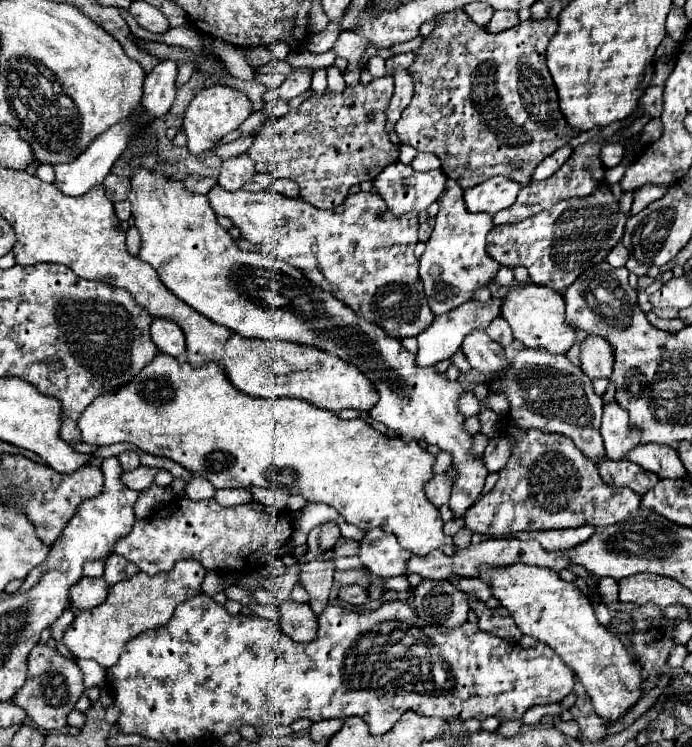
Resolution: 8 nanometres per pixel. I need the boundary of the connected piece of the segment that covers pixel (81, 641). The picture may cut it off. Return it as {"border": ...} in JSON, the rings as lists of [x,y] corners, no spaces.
{"border":[[[181,560],[171,572],[161,572],[157,576],[139,572],[131,580],[111,586],[109,596],[101,606],[79,612],[75,622],[65,632],[63,644],[73,652],[75,658],[95,660],[103,668],[111,668],[119,660],[119,652],[125,642],[141,632],[165,626],[181,602],[201,594],[201,582],[205,574],[207,570],[197,560]]]}

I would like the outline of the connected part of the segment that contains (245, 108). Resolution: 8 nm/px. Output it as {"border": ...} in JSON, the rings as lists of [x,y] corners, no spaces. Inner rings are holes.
{"border":[[[207,86],[203,88],[187,106],[185,110],[185,120],[183,120],[183,132],[187,134],[187,150],[191,154],[201,154],[207,152],[211,148],[215,148],[215,144],[219,144],[219,140],[237,130],[251,114],[251,102],[245,94],[231,90],[227,86]]]}

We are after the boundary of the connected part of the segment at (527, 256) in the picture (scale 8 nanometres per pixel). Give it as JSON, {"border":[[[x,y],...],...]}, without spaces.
{"border":[[[607,184],[595,188],[585,198],[561,200],[549,210],[541,210],[535,216],[517,222],[495,226],[487,236],[487,254],[501,266],[525,266],[531,280],[539,286],[549,286],[557,292],[569,288],[585,268],[599,264],[621,242],[627,214],[619,208]]]}

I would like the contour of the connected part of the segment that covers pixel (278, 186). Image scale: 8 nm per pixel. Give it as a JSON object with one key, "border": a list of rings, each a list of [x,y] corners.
{"border":[[[275,180],[275,182],[269,186],[269,190],[279,192],[279,194],[283,194],[283,196],[287,196],[287,198],[297,198],[297,196],[299,196],[299,188],[297,188],[297,184],[295,184],[293,180]]]}

